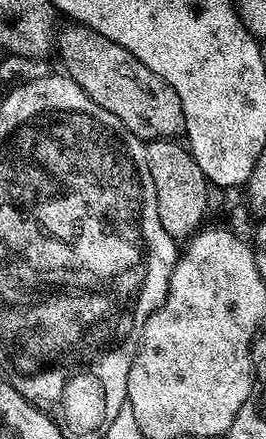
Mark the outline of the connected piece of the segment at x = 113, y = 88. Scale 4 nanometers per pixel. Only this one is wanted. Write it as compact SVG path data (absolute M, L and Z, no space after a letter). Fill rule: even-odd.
M68 24L58 34L58 54L64 65L63 73L72 78L94 100L102 104L106 112L114 112L134 136L142 140L158 138L175 139L184 134L184 113L182 100L166 80L162 80L138 56L126 52L122 44L106 40L98 32L79 24ZM178 134L178 135L176 135Z

